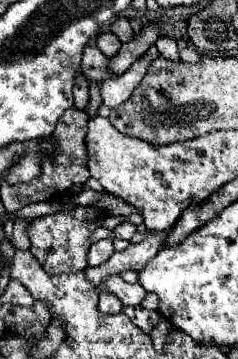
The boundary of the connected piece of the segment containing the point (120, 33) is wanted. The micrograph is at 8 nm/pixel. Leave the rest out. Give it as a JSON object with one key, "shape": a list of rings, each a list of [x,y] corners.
{"shape":[[[117,17],[117,19],[111,23],[109,31],[115,33],[121,43],[127,43],[127,41],[133,39],[133,29],[131,29],[131,25],[129,25],[129,21],[127,21],[125,17]]]}

